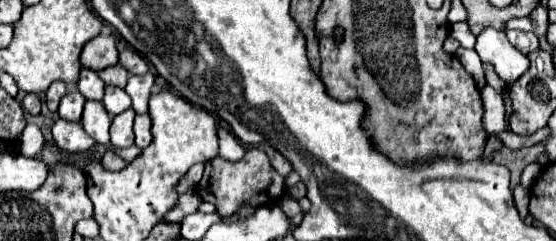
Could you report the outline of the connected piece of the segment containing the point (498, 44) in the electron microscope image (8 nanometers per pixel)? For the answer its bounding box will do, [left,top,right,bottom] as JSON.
[475,28,529,86]

